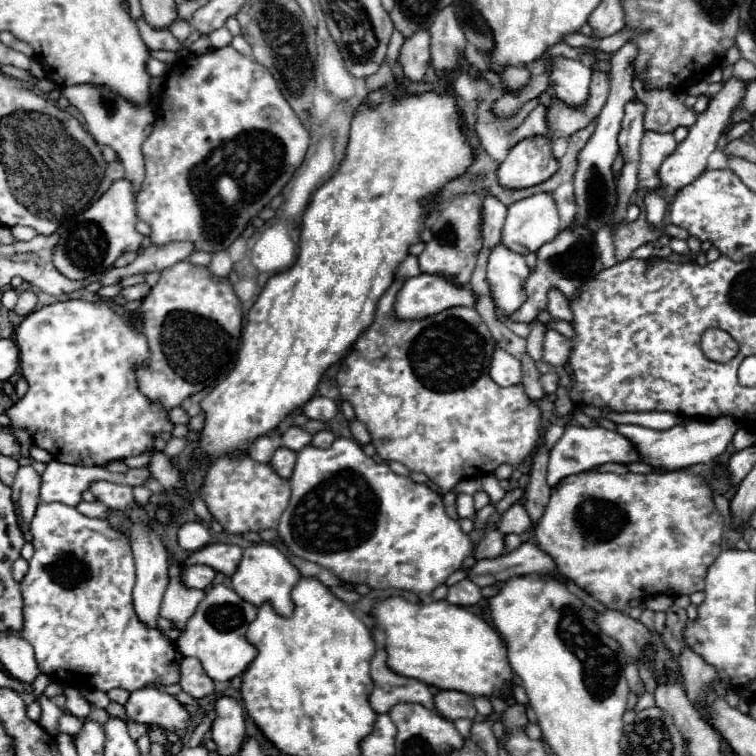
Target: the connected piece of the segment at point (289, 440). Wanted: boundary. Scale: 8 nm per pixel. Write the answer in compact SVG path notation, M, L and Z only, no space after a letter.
M289 427L283 437L281 437L281 447L293 449L293 451L301 451L303 447L307 447L311 443L311 433L303 431L301 427Z

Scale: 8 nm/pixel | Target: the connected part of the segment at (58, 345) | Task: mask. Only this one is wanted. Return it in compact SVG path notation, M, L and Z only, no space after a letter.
M67 299L67 301L59 301L59 303L53 303L53 305L47 305L47 307L41 307L37 311L33 311L31 315L27 315L21 323L21 333L19 333L19 327L17 327L17 347L19 347L19 357L21 357L21 373L23 377L29 381L29 391L17 401L13 403L5 413L9 417L9 427L11 429L25 429L31 439L33 439L33 445L45 449L47 453L53 455L53 459L61 461L61 463L69 463L69 465L83 465L83 467L103 467L107 465L109 461L123 461L127 457L133 457L133 455L141 455L141 453L149 453L155 449L155 435L159 433L171 433L173 431L173 423L169 421L169 413L167 409L163 409L161 403L157 401L149 401L141 391L139 391L139 385L137 385L137 369L145 367L149 363L149 345L147 345L147 337L143 335L143 323L137 319L137 315L133 311L127 311L123 305L119 303L113 303L109 299L99 299L99 301L73 301L73 299Z

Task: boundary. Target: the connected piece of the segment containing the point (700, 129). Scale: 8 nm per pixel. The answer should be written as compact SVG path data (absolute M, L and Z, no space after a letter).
M729 79L723 83L723 89L719 95L715 95L711 101L709 101L709 107L705 113L701 113L697 117L697 123L689 129L689 135L683 143L677 145L677 149L663 161L661 169L659 169L659 179L661 179L661 187L663 189L669 189L669 191L679 191L687 185L691 185L703 171L705 171L705 165L707 165L707 157L715 151L715 145L717 145L717 139L719 135L723 135L723 129L729 125L729 117L731 117L731 111L739 105L741 97L745 95L745 83L739 81L739 79Z

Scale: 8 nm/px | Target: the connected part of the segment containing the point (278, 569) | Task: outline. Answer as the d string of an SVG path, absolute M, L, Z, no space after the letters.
M257 543L257 545L243 549L243 559L241 559L235 575L231 577L233 589L243 601L249 601L255 607L269 603L281 617L289 617L295 609L295 605L291 601L291 589L297 585L299 579L301 579L301 575L291 565L289 557L271 543Z

